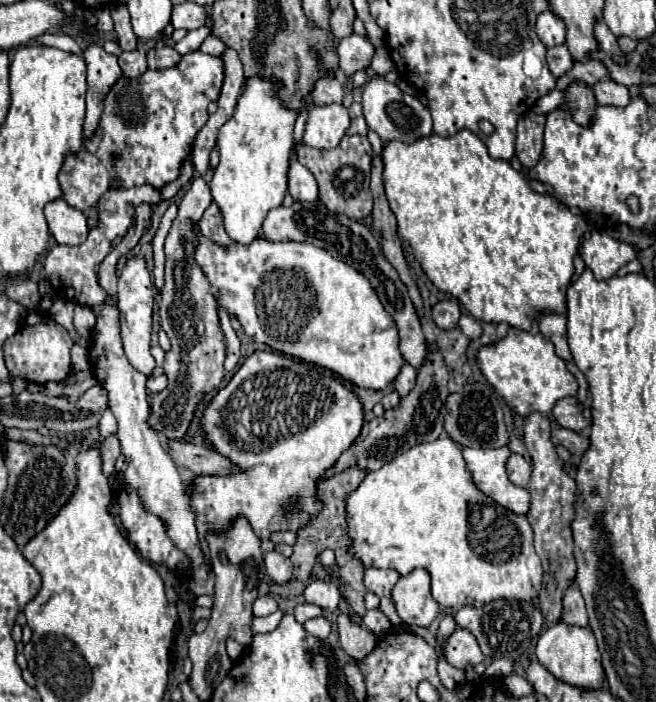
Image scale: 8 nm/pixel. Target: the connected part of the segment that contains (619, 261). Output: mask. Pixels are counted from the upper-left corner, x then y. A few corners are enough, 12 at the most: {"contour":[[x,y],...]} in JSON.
{"contour":[[593,232],[581,256],[597,280],[637,258],[633,244]]}

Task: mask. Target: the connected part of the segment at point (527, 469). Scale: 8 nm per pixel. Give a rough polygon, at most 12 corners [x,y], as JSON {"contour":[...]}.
{"contour":[[511,454],[507,474],[515,486],[527,488],[531,462]]}

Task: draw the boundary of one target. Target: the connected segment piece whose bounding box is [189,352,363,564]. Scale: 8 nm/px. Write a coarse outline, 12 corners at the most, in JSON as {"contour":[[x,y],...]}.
{"contour":[[253,352],[201,414],[239,472],[189,486],[199,546],[297,532],[363,426],[321,366]]}

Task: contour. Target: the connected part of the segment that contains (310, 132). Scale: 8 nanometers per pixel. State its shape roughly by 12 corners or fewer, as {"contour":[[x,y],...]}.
{"contour":[[343,104],[313,106],[303,142],[331,150],[345,136]]}

